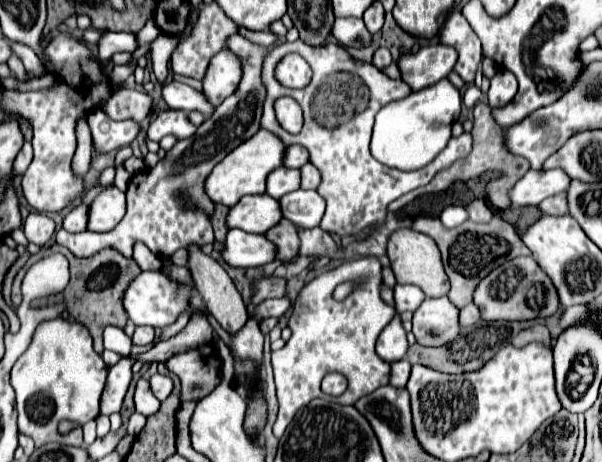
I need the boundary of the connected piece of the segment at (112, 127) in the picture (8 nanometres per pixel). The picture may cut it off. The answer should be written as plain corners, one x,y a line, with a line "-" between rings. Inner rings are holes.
102,109
90,111
88,125
92,131
96,151
100,151
100,153
108,153
108,151
120,149
124,145
130,145
140,133
140,123
136,123
132,119
112,121

